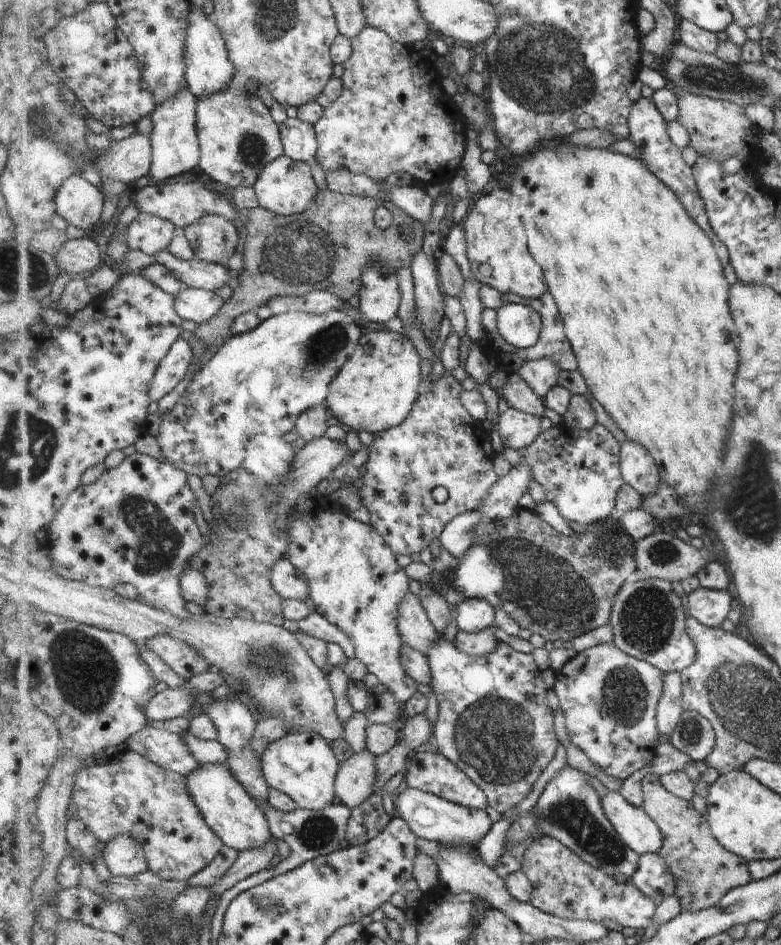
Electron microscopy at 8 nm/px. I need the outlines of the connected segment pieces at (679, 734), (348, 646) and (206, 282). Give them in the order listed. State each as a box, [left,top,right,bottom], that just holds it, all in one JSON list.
[[671,711,716,762],[298,612,356,658],[153,250,232,290]]

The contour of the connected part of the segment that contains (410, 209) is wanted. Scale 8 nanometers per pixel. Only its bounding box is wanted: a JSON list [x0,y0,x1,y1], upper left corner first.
[383,182,435,226]

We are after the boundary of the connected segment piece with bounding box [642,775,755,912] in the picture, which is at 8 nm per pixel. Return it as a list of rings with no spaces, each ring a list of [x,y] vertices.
[[[656,775],[642,780],[644,803],[642,809],[657,823],[663,833],[664,845],[659,854],[667,861],[676,876],[676,896],[681,912],[701,912],[719,906],[729,891],[755,881],[749,870],[749,861],[727,850],[715,838],[707,815],[695,810],[689,801],[672,793]]]

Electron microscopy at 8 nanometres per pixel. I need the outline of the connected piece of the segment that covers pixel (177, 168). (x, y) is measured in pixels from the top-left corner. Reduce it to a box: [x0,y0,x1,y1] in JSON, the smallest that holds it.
[150,89,200,183]

